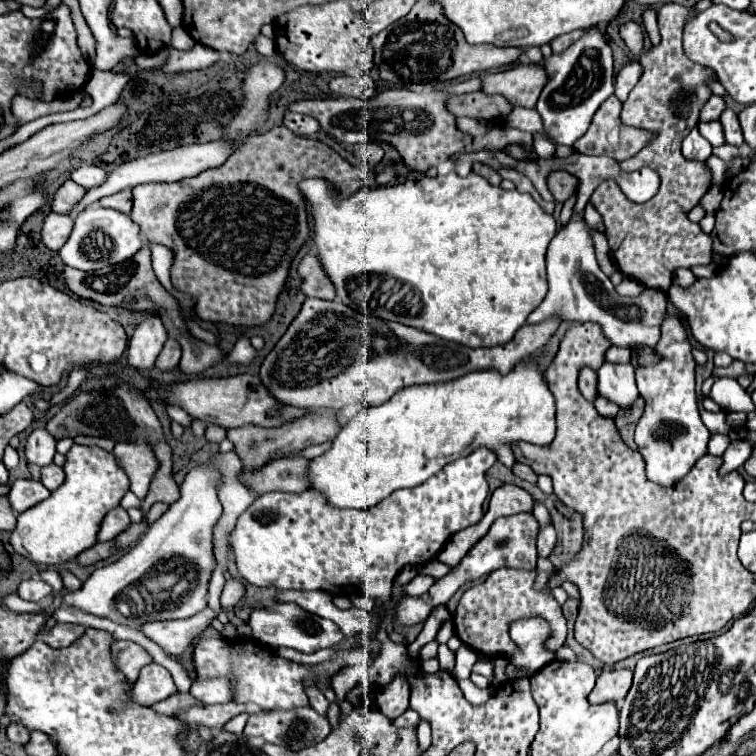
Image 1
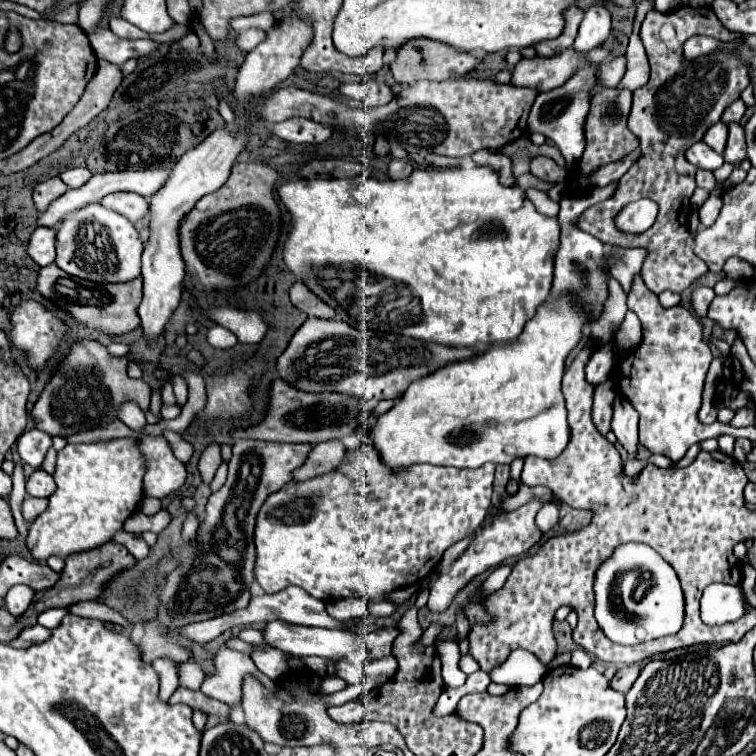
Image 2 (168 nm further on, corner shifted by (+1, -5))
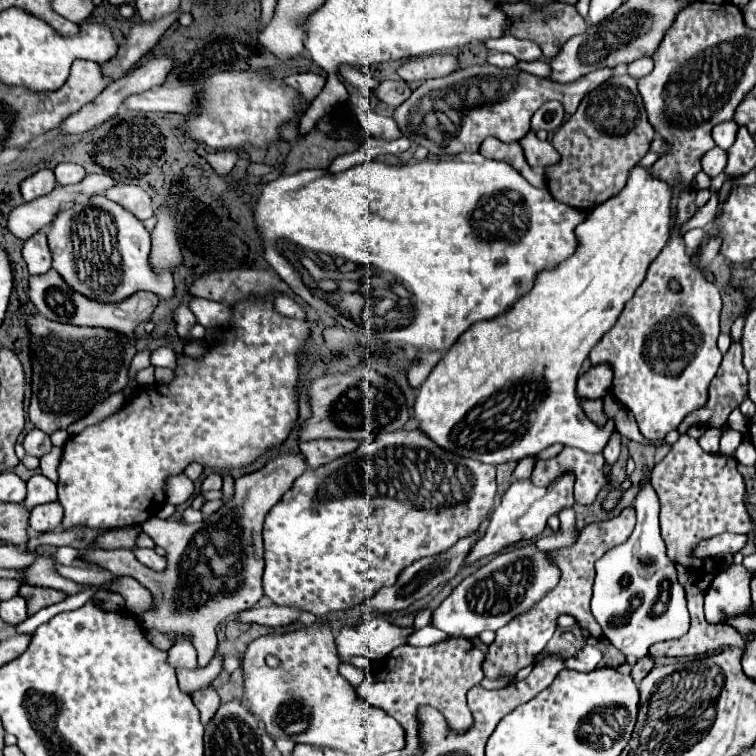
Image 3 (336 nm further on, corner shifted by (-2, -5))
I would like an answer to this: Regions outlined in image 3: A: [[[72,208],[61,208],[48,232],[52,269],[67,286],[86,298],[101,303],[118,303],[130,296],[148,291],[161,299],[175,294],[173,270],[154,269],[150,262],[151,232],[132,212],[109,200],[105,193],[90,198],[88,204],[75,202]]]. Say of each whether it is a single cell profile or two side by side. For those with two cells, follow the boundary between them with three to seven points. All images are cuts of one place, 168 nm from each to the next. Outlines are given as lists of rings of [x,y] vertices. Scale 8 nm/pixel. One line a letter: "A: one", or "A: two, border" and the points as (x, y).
A: one

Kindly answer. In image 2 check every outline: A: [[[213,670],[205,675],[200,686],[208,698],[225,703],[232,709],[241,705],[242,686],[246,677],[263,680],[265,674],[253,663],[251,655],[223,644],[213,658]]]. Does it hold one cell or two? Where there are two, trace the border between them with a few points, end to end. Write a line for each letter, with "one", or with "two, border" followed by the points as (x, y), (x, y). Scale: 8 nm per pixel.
A: one

